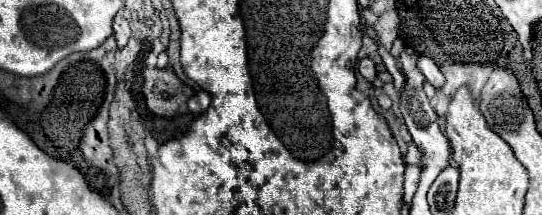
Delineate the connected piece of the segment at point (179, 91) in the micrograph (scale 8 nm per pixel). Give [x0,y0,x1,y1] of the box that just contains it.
[142,67,194,117]

